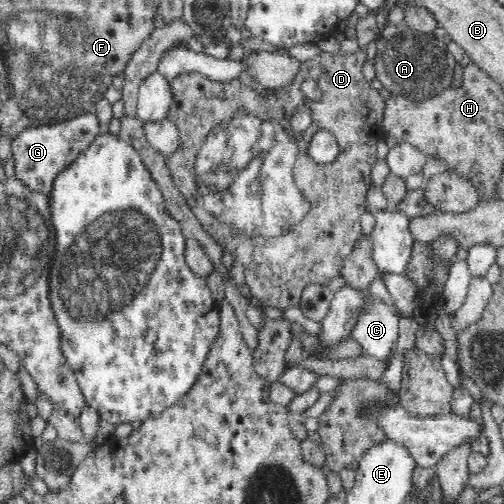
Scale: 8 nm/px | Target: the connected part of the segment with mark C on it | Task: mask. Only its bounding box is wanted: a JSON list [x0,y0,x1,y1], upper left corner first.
[349,287,399,360]

